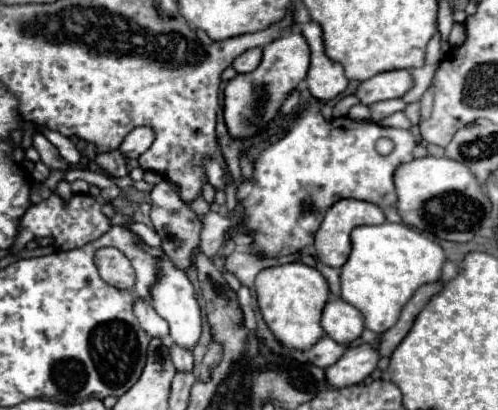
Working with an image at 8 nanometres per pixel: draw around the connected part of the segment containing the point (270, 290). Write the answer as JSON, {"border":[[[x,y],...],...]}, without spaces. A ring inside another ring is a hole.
{"border":[[[291,262],[275,268],[265,268],[255,278],[255,292],[261,316],[273,336],[291,350],[309,350],[325,332],[321,330],[321,310],[329,298],[329,284],[321,272],[301,262]]]}

